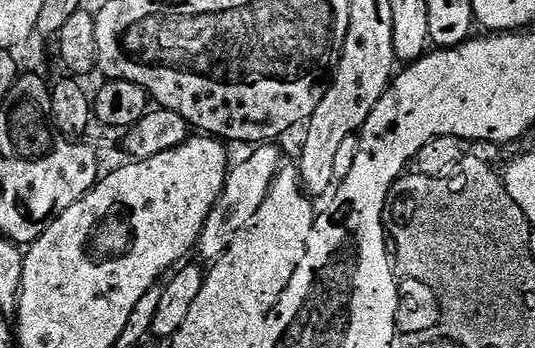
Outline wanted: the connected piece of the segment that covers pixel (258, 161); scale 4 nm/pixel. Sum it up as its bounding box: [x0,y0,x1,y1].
[198,145,282,261]

